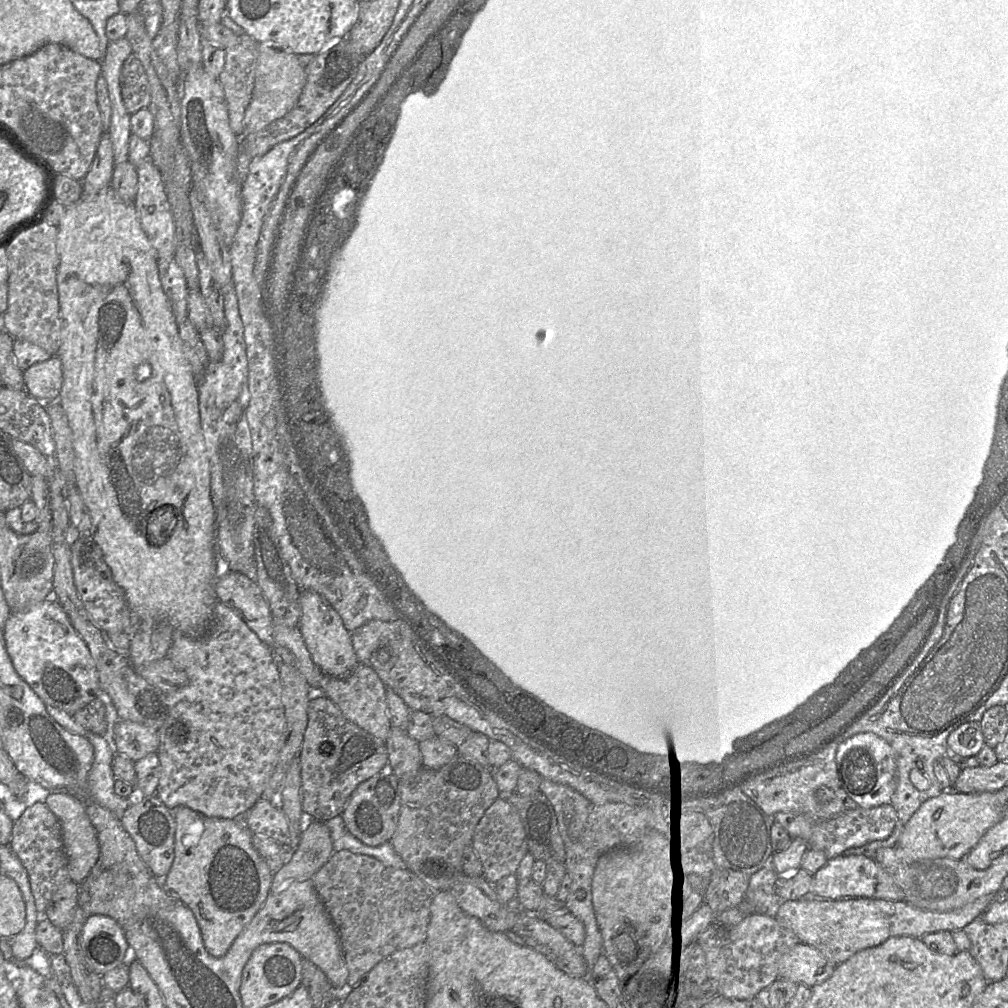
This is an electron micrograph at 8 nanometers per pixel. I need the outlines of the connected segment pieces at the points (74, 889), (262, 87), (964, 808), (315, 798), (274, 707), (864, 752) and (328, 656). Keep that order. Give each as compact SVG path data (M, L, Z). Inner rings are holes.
M68 881L52 897L46 910L50 922L63 930L73 920L78 905L79 884Z
M259 43L254 89L243 119L244 132L262 130L288 113L296 105L305 83L305 67L301 65L298 55Z
M953 790L942 791L939 796L925 801L906 823L896 845L897 856L906 863L937 858L961 859L977 845L991 827L1000 821L1005 808L1006 806L999 803L996 792L965 794Z
M323 694L312 696L307 715L307 727L299 753L302 810L310 819L325 822L342 814L360 783L388 767L388 755L385 742L349 722Z
M218 601L212 615L207 633L200 638L176 636L168 651L167 658L186 672L188 683L178 690L165 694L168 706L167 718L160 728L158 757L160 762L159 783L156 791L158 798L170 810L186 806L191 810L211 818L240 819L260 799L278 759L280 741L285 728L285 713L282 702L282 685L276 657L271 647L263 643L246 625L243 619L230 607Z
M872 733L857 734L838 748L836 763L845 792L859 807L891 804L897 766L894 751L885 740Z
M308 589L300 590L299 602L301 606L299 630L312 661L327 676L346 676L358 664L351 633L346 630L337 612L320 594Z

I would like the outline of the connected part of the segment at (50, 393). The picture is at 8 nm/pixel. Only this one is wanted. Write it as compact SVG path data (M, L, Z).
M57 356L23 371L25 390L41 403L58 402L62 387L62 364Z

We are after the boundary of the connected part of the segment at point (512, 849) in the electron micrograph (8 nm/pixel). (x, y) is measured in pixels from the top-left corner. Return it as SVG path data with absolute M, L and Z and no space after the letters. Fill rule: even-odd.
M505 797L496 799L484 812L475 827L472 847L483 866L484 879L491 884L495 884L507 875L516 873L528 848L519 814Z

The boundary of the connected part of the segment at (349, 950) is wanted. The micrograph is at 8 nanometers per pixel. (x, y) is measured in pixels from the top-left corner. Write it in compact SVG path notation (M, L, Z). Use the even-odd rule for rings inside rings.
M341 850L332 854L311 881L339 933L348 969L348 987L357 988L370 970L388 955L425 942L434 890L410 870L396 869L370 856Z

